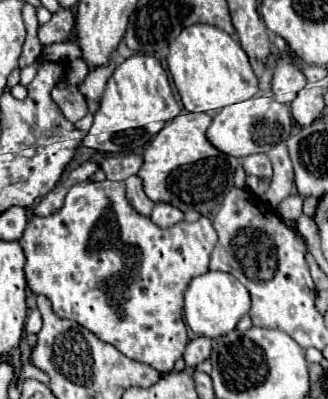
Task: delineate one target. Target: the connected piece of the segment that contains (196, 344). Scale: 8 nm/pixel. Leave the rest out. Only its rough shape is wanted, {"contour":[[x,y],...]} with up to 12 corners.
{"contour":[[196,337],[184,351],[186,367],[194,369],[210,357],[208,337]]}

